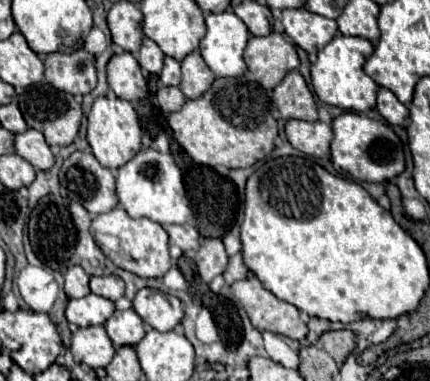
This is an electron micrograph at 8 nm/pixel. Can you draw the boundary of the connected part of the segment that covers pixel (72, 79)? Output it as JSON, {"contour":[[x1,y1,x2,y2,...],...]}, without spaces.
{"contour":[[76,50,72,54,46,54,44,58,44,78,58,90,70,94,88,94,96,86,94,58,86,50]]}

